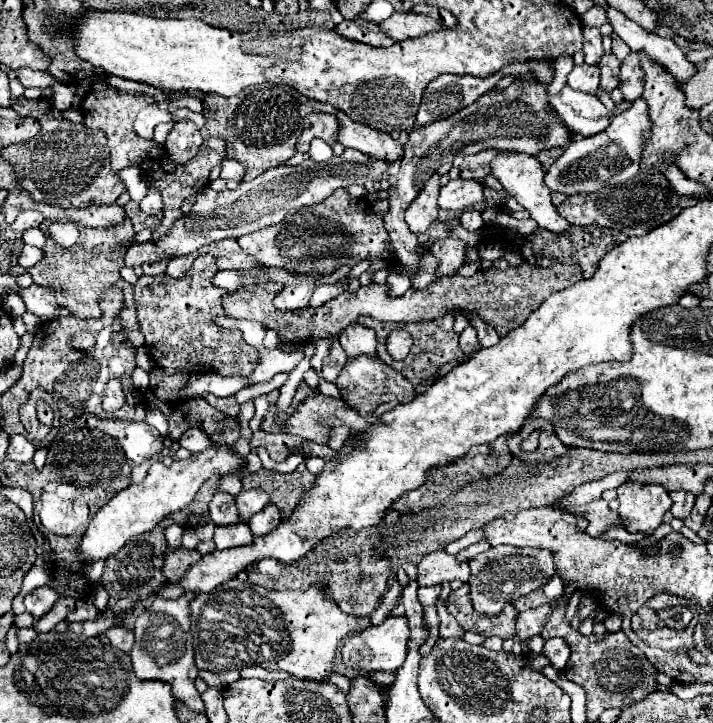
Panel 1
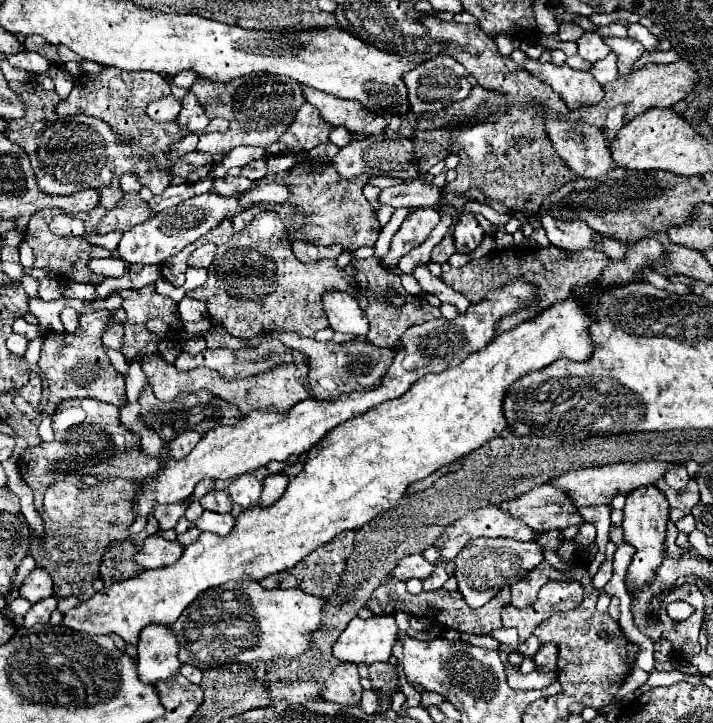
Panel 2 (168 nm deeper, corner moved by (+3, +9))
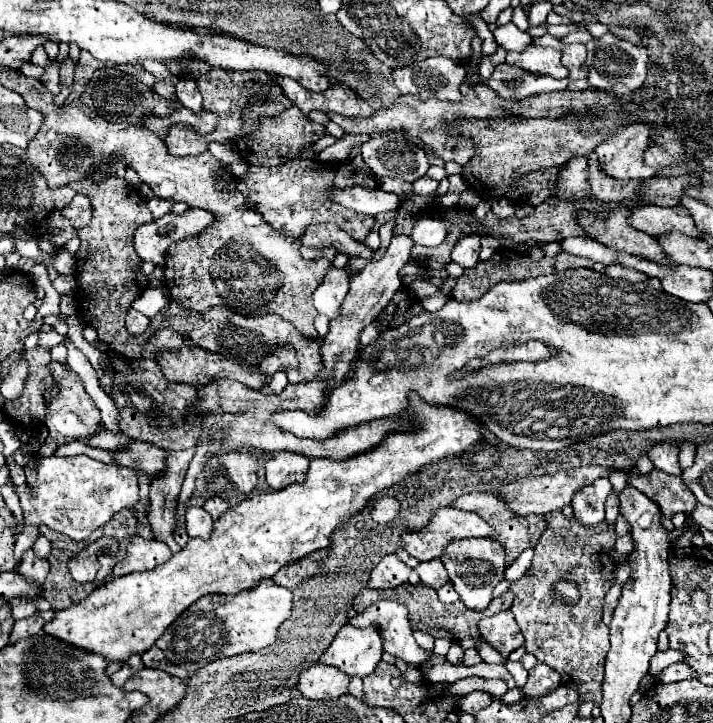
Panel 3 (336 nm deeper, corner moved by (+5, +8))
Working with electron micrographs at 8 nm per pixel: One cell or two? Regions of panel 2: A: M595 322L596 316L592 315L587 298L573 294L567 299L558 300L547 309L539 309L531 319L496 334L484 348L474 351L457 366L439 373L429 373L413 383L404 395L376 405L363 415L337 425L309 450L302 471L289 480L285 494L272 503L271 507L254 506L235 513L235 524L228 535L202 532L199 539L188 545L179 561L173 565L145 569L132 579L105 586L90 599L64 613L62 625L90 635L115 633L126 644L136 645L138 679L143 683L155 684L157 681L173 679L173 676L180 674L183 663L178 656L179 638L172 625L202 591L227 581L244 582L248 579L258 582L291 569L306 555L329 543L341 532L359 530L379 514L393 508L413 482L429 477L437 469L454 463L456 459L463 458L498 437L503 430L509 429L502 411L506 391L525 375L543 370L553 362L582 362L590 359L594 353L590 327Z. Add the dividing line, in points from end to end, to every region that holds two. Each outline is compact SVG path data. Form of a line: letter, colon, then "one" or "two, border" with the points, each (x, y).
A: two, border (171, 626), (159, 623), (147, 624), (139, 632), (136, 644)

